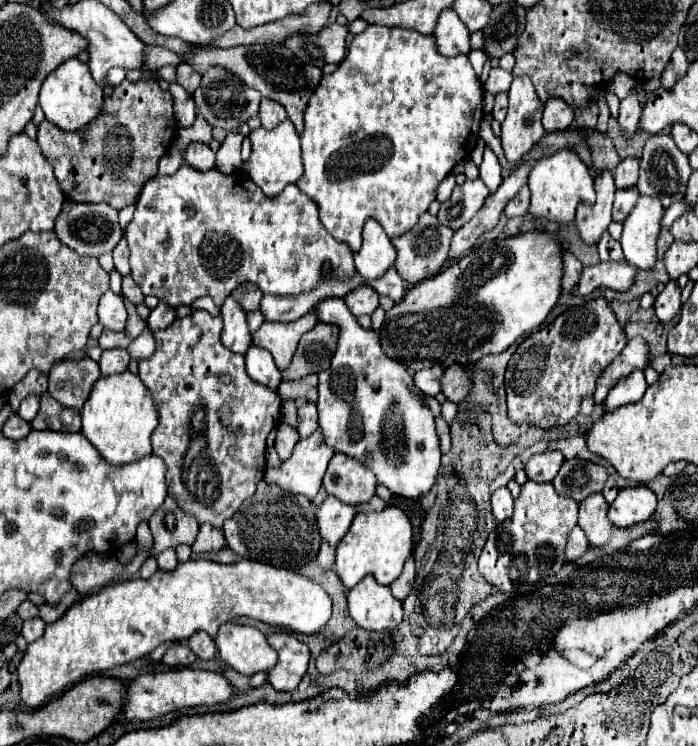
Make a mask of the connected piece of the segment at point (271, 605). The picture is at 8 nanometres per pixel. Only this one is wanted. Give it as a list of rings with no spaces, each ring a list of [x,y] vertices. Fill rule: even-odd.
[[[204,559],[186,561],[186,563],[180,563],[170,573],[158,571],[148,581],[130,579],[130,581],[104,587],[102,591],[82,599],[78,605],[72,605],[52,625],[46,625],[44,635],[38,641],[28,645],[18,665],[20,699],[30,709],[42,707],[52,695],[56,695],[62,689],[68,689],[68,685],[70,687],[78,685],[80,681],[88,679],[92,673],[100,673],[100,671],[142,659],[166,641],[192,637],[192,633],[196,631],[206,631],[210,637],[216,637],[218,627],[234,617],[250,617],[250,619],[268,623],[270,627],[280,627],[292,633],[310,635],[320,631],[328,623],[332,613],[330,603],[332,603],[330,597],[324,593],[324,589],[318,583],[314,583],[312,579],[296,571],[278,569],[266,563],[246,561],[246,559],[232,565],[222,565],[222,563],[204,561]]]

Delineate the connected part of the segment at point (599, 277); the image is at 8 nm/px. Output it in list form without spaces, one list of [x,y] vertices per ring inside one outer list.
[[[598,263],[598,265],[588,265],[582,271],[582,277],[572,293],[562,293],[562,297],[584,297],[590,291],[598,287],[610,287],[616,291],[626,291],[632,285],[636,267],[630,263]]]

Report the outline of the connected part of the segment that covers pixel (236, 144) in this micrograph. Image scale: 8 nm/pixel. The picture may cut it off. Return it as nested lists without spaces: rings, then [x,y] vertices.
[[[238,131],[228,133],[228,137],[222,141],[222,147],[216,151],[216,169],[222,173],[234,173],[242,165],[240,147],[242,147],[242,135]]]

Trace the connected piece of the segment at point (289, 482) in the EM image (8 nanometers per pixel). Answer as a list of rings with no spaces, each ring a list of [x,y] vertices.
[[[316,429],[310,437],[296,443],[288,461],[282,461],[280,467],[266,469],[264,481],[290,491],[292,495],[304,495],[314,501],[318,489],[322,487],[322,477],[332,455],[334,451],[326,447],[320,429]]]

